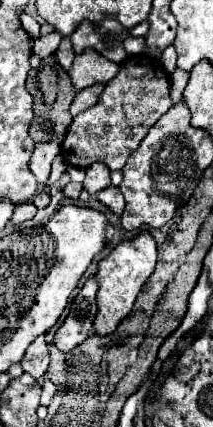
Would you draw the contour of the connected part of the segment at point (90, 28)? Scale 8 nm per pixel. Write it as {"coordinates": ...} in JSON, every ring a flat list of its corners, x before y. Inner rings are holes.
{"coordinates":[[106,17,100,23,84,21,84,25,80,25,70,35,76,55,80,55,84,49,92,47,114,63,122,63,126,59,126,51,122,47,126,37,130,37,130,29,126,29,114,17]]}

